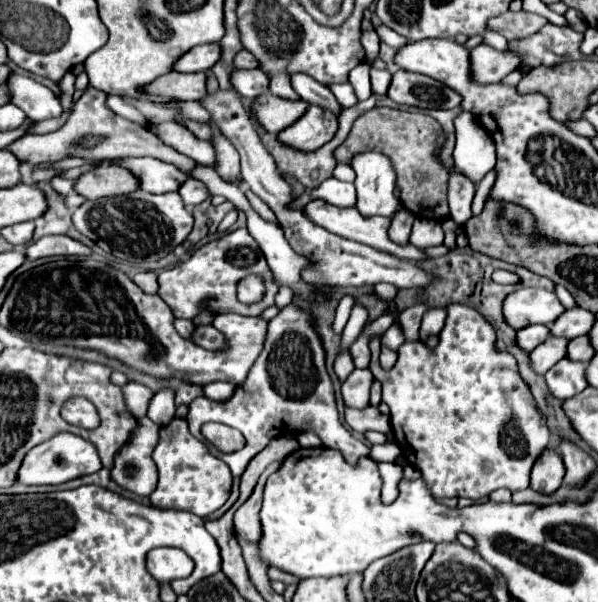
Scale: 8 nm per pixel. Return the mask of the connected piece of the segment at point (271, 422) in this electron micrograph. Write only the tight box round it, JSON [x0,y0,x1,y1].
[187,304,369,476]

